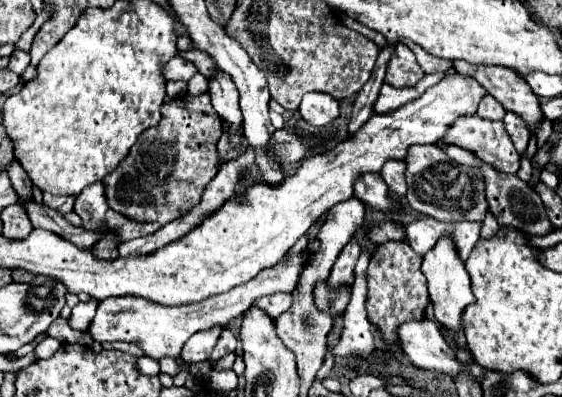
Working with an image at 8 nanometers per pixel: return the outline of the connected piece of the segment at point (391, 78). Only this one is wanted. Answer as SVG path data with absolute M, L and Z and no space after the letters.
M398 43L392 51L392 59L386 67L384 81L396 89L404 89L404 87L414 87L422 77L424 77L424 71L416 63L414 53L404 43Z

